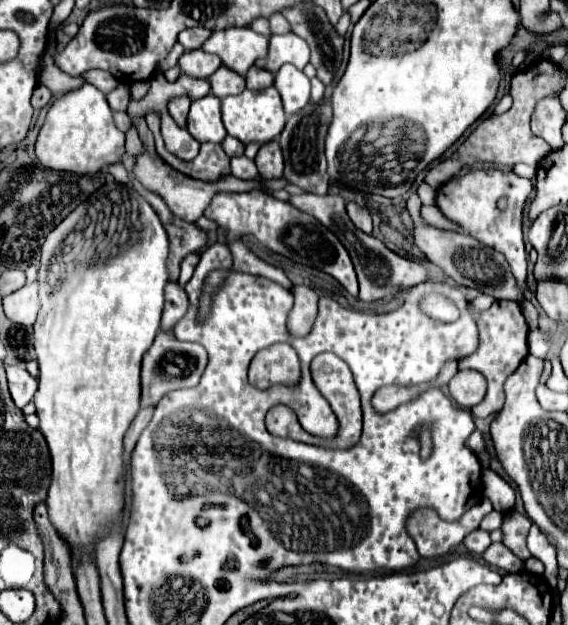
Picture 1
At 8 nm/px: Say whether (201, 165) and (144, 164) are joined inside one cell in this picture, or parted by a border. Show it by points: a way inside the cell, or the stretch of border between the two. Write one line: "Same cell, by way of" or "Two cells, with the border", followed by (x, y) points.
Two cells, with the border (144, 118), (151, 133), (153, 133), (154, 144), (159, 157), (173, 167), (173, 169), (184, 173), (192, 179), (204, 182), (217, 182), (231, 174)

